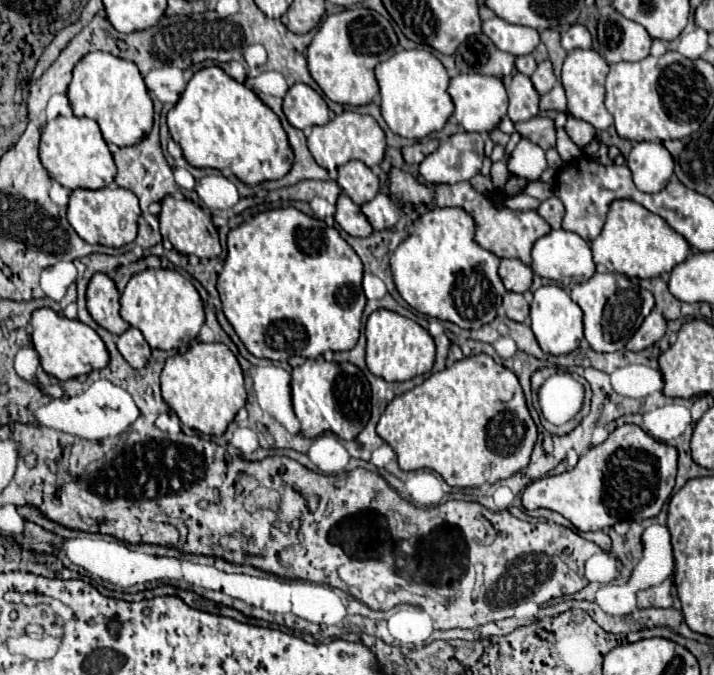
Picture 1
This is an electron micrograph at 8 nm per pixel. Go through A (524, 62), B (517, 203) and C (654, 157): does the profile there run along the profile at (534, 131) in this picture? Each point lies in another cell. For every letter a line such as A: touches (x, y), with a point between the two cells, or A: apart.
A: apart
B: apart
C: apart

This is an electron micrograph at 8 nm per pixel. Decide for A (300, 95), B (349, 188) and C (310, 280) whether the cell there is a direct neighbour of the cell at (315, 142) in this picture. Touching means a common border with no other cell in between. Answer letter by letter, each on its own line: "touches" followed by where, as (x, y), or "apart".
A: touches (321, 124)
B: touches (349, 161)
C: apart

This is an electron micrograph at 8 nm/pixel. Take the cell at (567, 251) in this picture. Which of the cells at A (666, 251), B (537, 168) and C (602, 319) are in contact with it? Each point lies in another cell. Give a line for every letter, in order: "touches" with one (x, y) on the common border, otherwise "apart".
A: touches (592, 255)
B: apart
C: touches (583, 281)

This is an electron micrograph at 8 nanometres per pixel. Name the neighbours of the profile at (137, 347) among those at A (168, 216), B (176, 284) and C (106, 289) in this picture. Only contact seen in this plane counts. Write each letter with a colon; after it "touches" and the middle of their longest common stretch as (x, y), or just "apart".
A: apart
B: touches (143, 336)
C: touches (123, 332)

